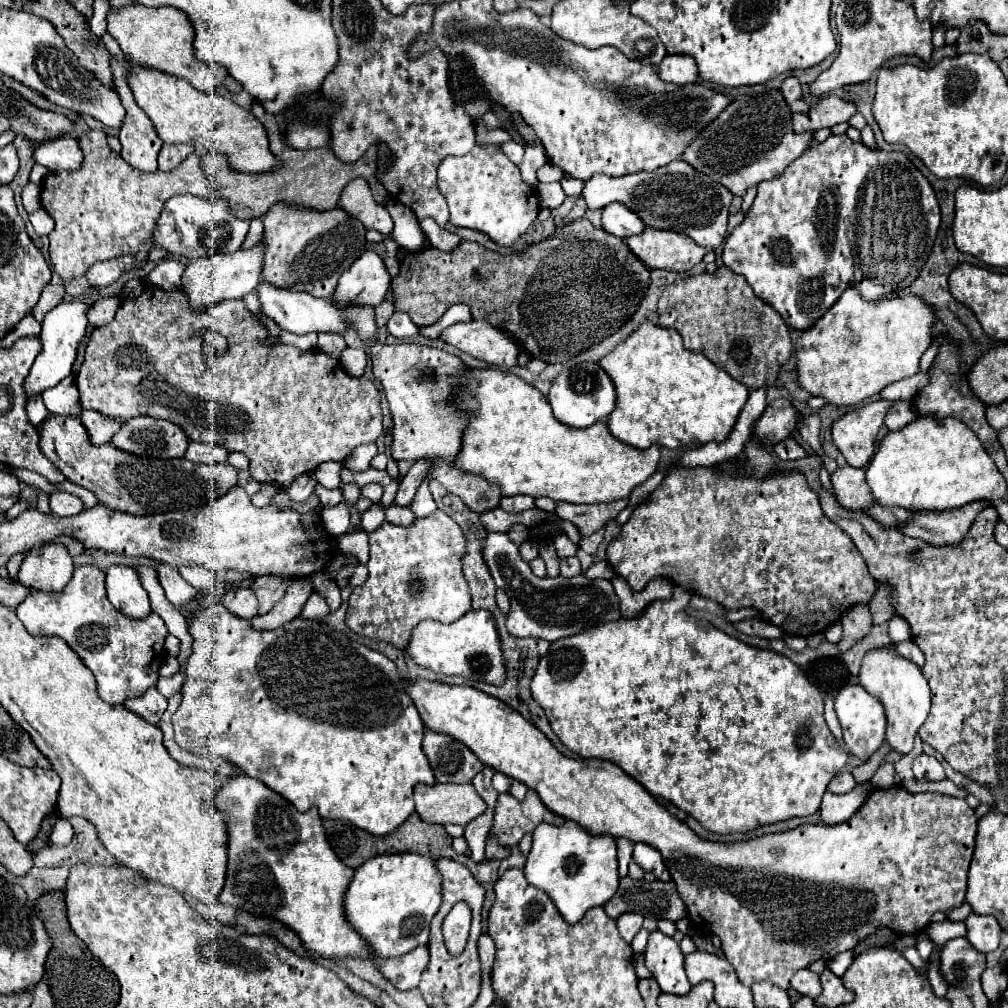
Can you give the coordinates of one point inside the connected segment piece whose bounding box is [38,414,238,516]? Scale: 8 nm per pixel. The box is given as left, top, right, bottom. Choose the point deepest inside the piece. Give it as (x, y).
(139, 486)

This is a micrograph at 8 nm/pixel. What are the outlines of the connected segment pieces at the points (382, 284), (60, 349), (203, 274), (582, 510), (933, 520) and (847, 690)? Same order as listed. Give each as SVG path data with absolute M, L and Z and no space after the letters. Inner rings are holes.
M364 252L342 276L334 290L336 302L378 306L390 288L390 274L384 260L374 252Z
M78 298L78 300L72 300L72 302L60 302L56 308L52 308L44 316L42 332L40 332L44 350L36 356L36 362L34 362L34 366L32 366L32 370L26 378L24 386L26 386L28 396L40 394L46 388L56 386L62 378L66 378L72 372L72 364L74 364L76 352L78 352L78 344L86 336L86 328L88 328L88 316L86 314L88 314L88 310L90 310L90 304L82 298Z
M264 238L252 248L236 250L236 254L214 254L210 258L190 260L182 276L182 286L184 292L188 294L192 310L206 310L220 300L242 298L244 294L252 292L260 282L260 270L264 266L262 260L264 260Z
M616 500L616 502L598 502L598 504L580 504L580 506L568 506L568 502L556 504L556 514L564 520L574 522L582 536L590 536L600 526L604 526L608 520L616 518L622 508L628 506L628 500Z
M976 500L956 510L914 514L914 518L908 520L904 526L900 526L900 530L906 536L918 538L932 546L958 546L958 542L966 538L972 520L976 520L978 512L988 506L990 502Z
M846 684L836 700L834 708L840 720L840 726L844 730L844 746L850 754L854 754L860 760L868 760L884 742L884 732L886 732L886 718L884 718L884 708L880 706L880 700L868 694L860 684Z

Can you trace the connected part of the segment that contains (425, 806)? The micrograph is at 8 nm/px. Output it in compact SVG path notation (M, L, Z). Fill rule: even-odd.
M416 784L414 800L420 818L430 824L466 826L486 810L486 802L472 784Z

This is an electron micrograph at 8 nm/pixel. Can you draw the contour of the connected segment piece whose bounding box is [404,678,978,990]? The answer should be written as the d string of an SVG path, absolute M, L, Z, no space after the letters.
M422 678L408 680L404 690L410 694L428 730L460 740L486 766L536 790L552 812L574 820L590 834L624 836L630 842L652 844L662 854L678 894L688 908L690 924L700 932L720 938L724 956L744 986L766 980L786 990L796 970L820 958L832 960L836 954L852 950L862 938L876 932L876 928L888 926L894 932L918 934L930 924L934 912L948 912L964 904L966 874L974 852L978 818L960 798L932 792L910 794L902 786L888 790L874 788L864 806L842 824L802 824L794 830L764 834L746 842L708 842L674 818L644 786L620 770L620 766L608 760L566 758L534 724L524 720L506 702L468 684L444 684Z

